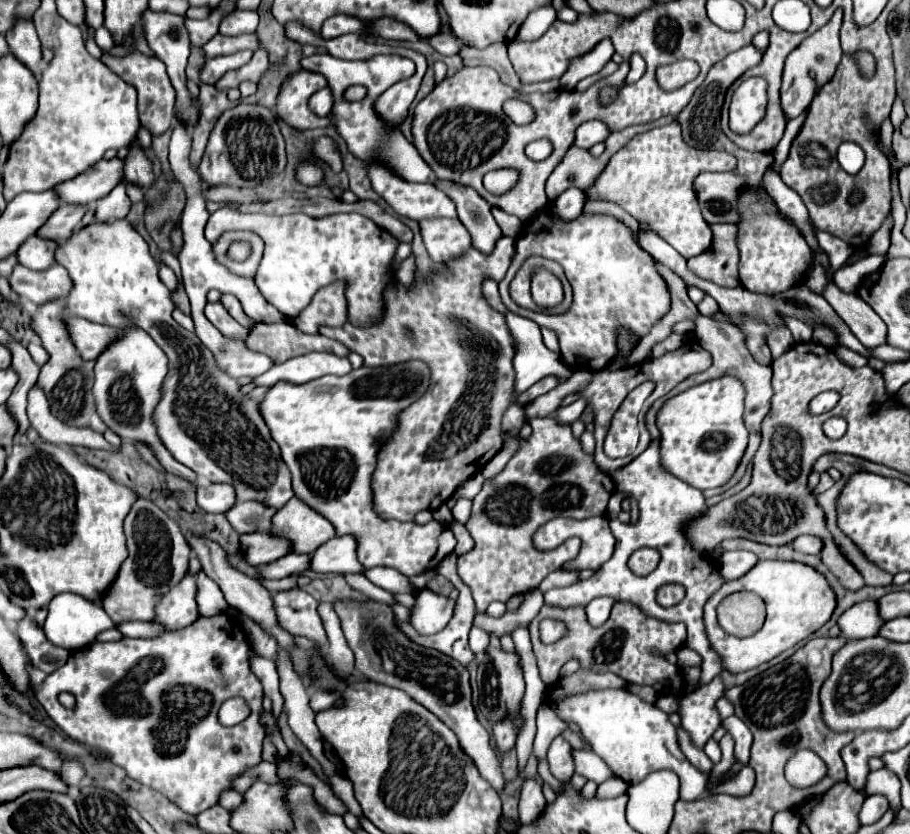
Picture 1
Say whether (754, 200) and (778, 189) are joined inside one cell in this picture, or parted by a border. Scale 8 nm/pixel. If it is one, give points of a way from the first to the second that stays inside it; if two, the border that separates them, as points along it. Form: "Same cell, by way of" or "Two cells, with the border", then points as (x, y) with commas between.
Two cells, with the border (763, 185), (768, 190), (769, 195), (773, 197), (774, 202), (776, 202), (779, 213), (795, 223), (803, 238)

